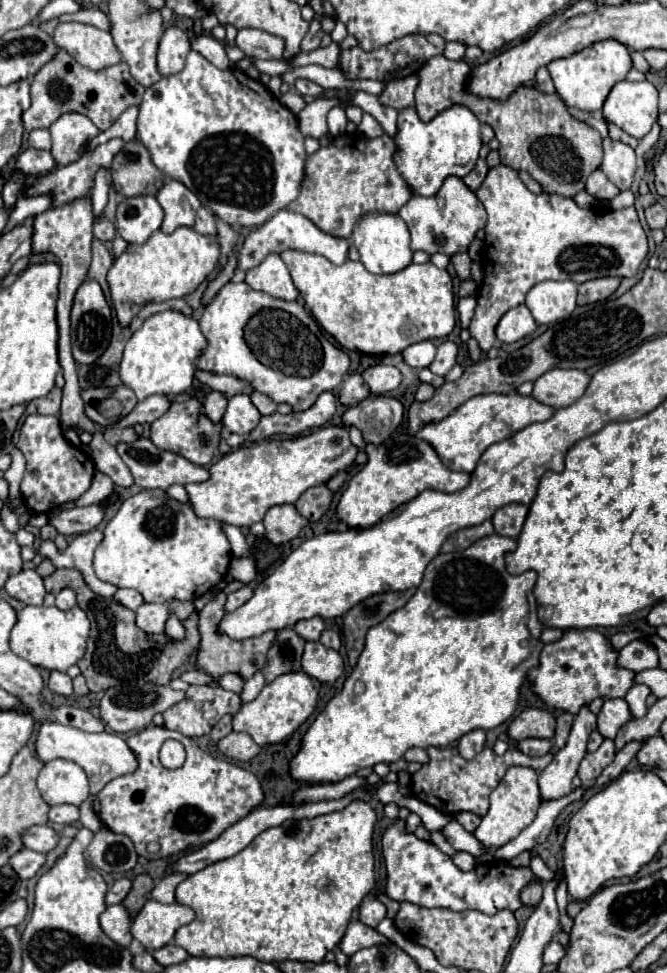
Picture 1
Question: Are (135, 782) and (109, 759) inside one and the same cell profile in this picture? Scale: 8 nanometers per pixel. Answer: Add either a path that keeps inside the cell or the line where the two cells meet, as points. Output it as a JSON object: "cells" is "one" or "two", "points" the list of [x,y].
{"cells":"two","points":[[94,799],[111,780],[137,770],[137,757],[133,754],[131,748],[127,746],[125,736]]}

